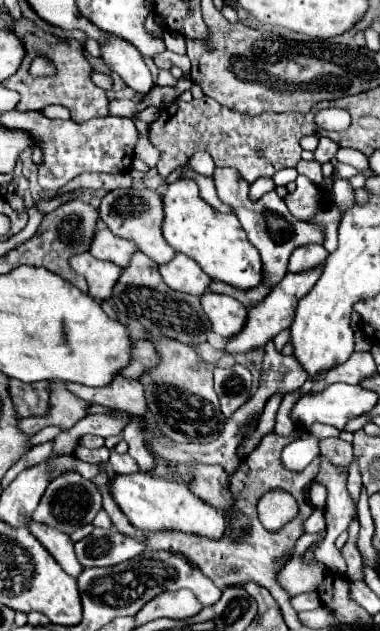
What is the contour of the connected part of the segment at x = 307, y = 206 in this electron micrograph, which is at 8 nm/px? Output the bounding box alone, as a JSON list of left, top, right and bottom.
[285,176,325,220]

